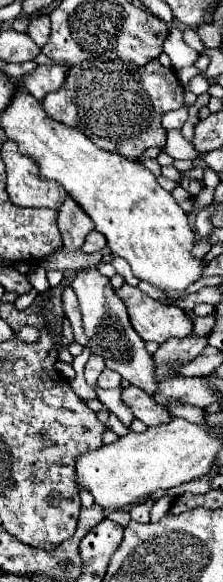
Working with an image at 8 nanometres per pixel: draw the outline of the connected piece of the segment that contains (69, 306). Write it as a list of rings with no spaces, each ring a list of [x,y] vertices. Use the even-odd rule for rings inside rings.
[[[71,287],[65,289],[63,293],[63,311],[65,315],[69,317],[71,325],[73,325],[73,331],[75,331],[75,339],[79,345],[83,345],[83,349],[89,349],[87,345],[87,337],[83,333],[83,323],[81,323],[81,313],[79,313],[79,303],[77,303],[77,295]]]

